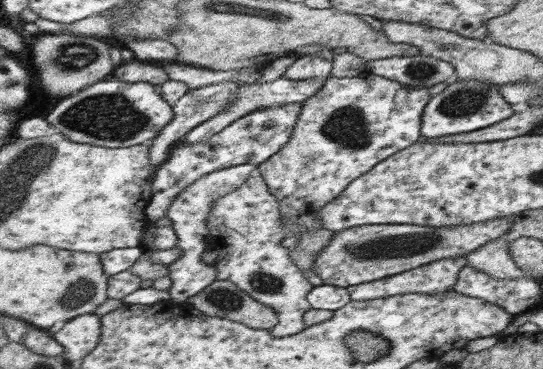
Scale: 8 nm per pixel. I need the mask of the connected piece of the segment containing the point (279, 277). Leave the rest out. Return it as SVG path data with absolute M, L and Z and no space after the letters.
M254 173L235 192L217 201L208 218L209 240L221 249L214 264L219 281L237 284L255 300L273 307L279 324L270 331L277 338L290 337L306 329L305 315L312 309L308 296L315 288L289 256L289 249L281 246L281 240L291 234L282 224L279 202L270 191L266 178Z

